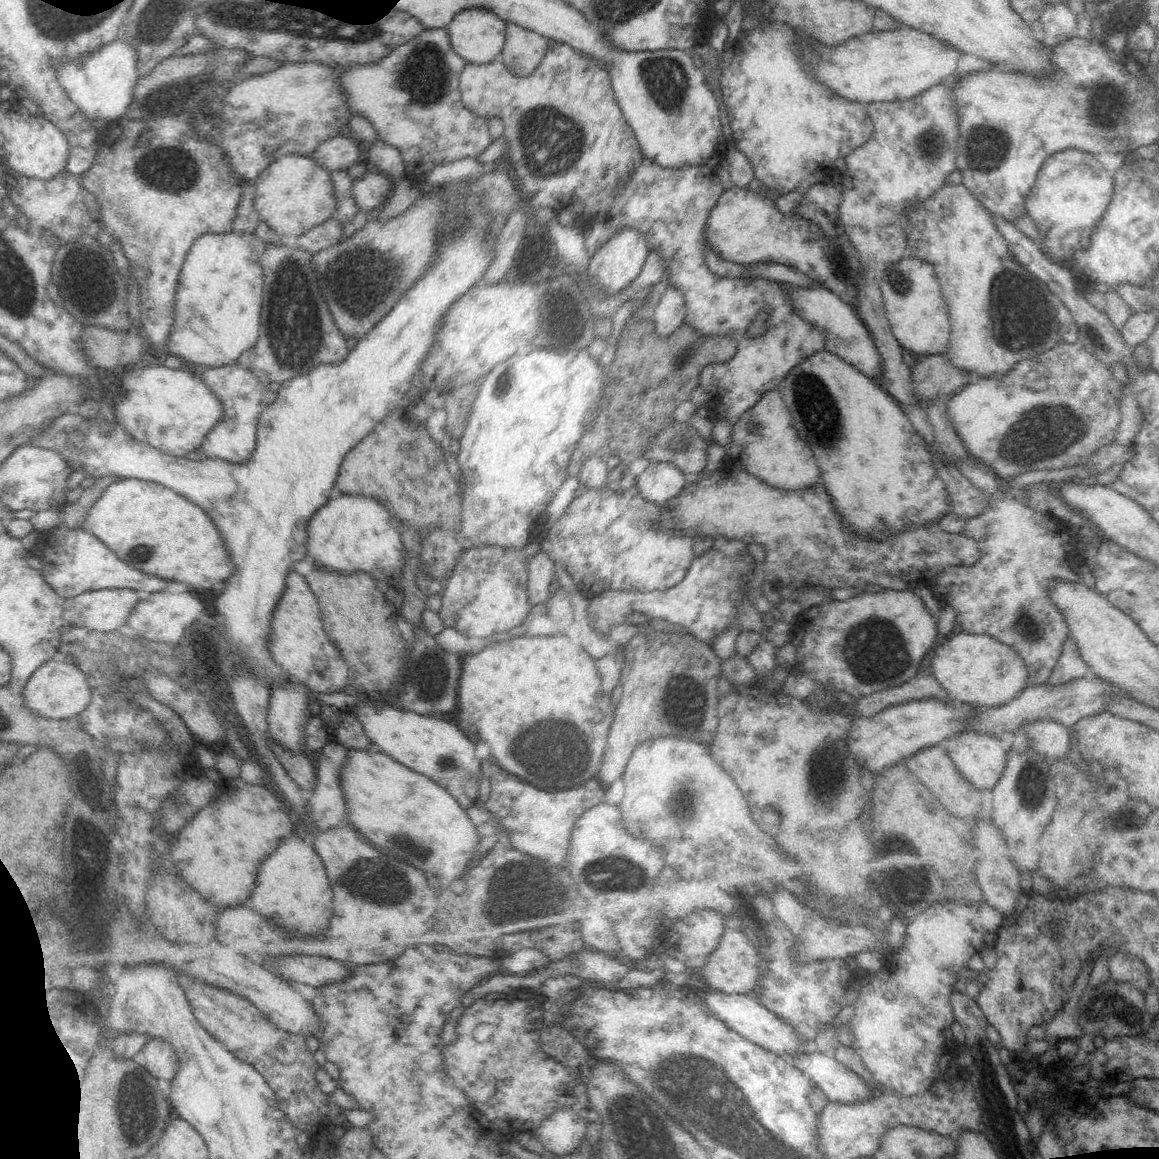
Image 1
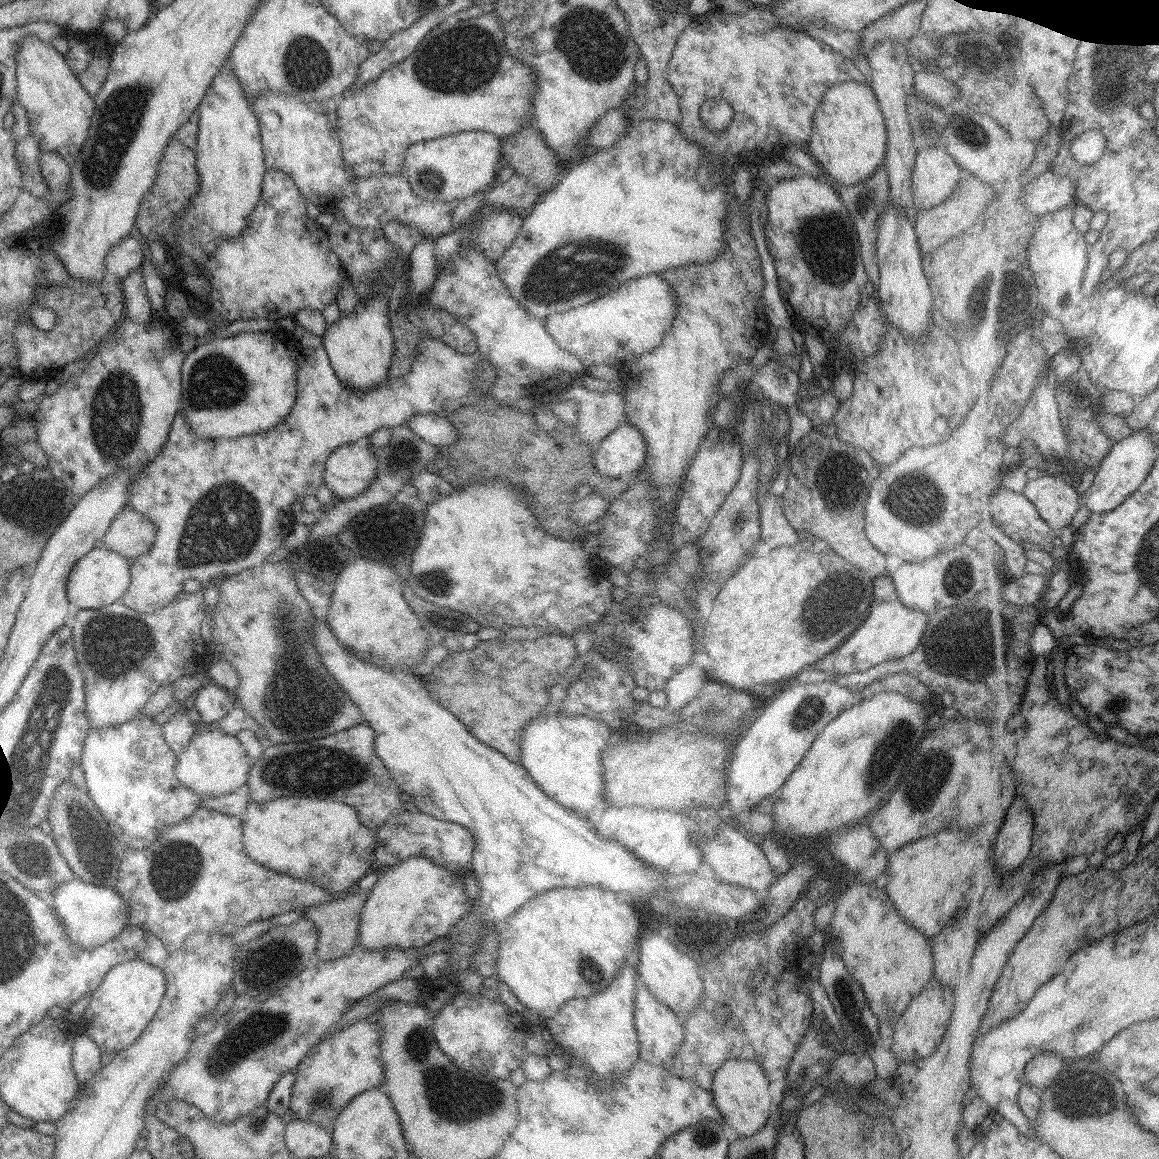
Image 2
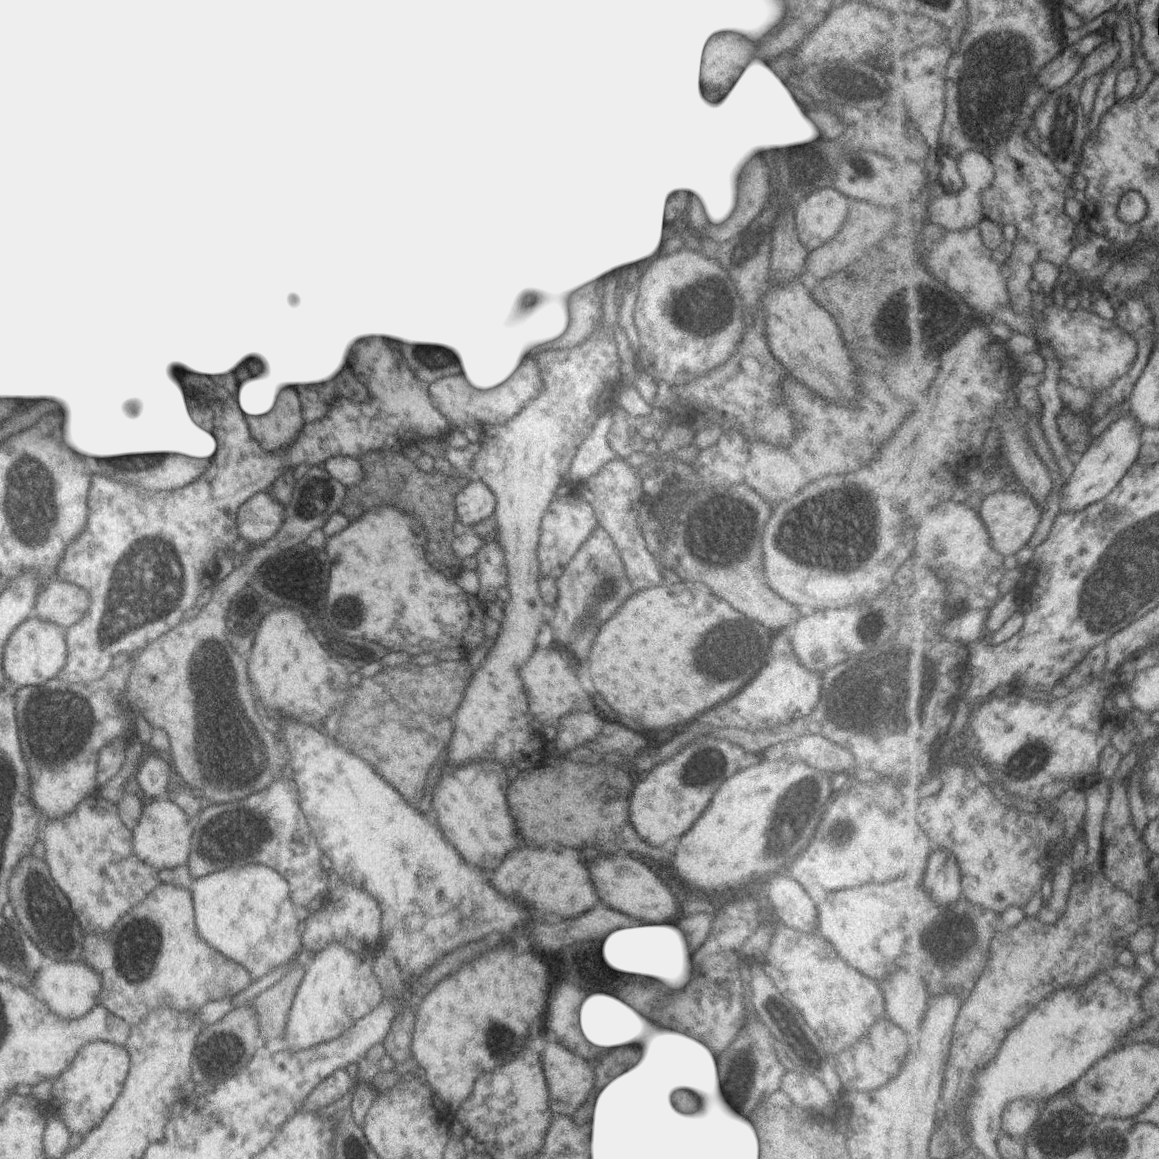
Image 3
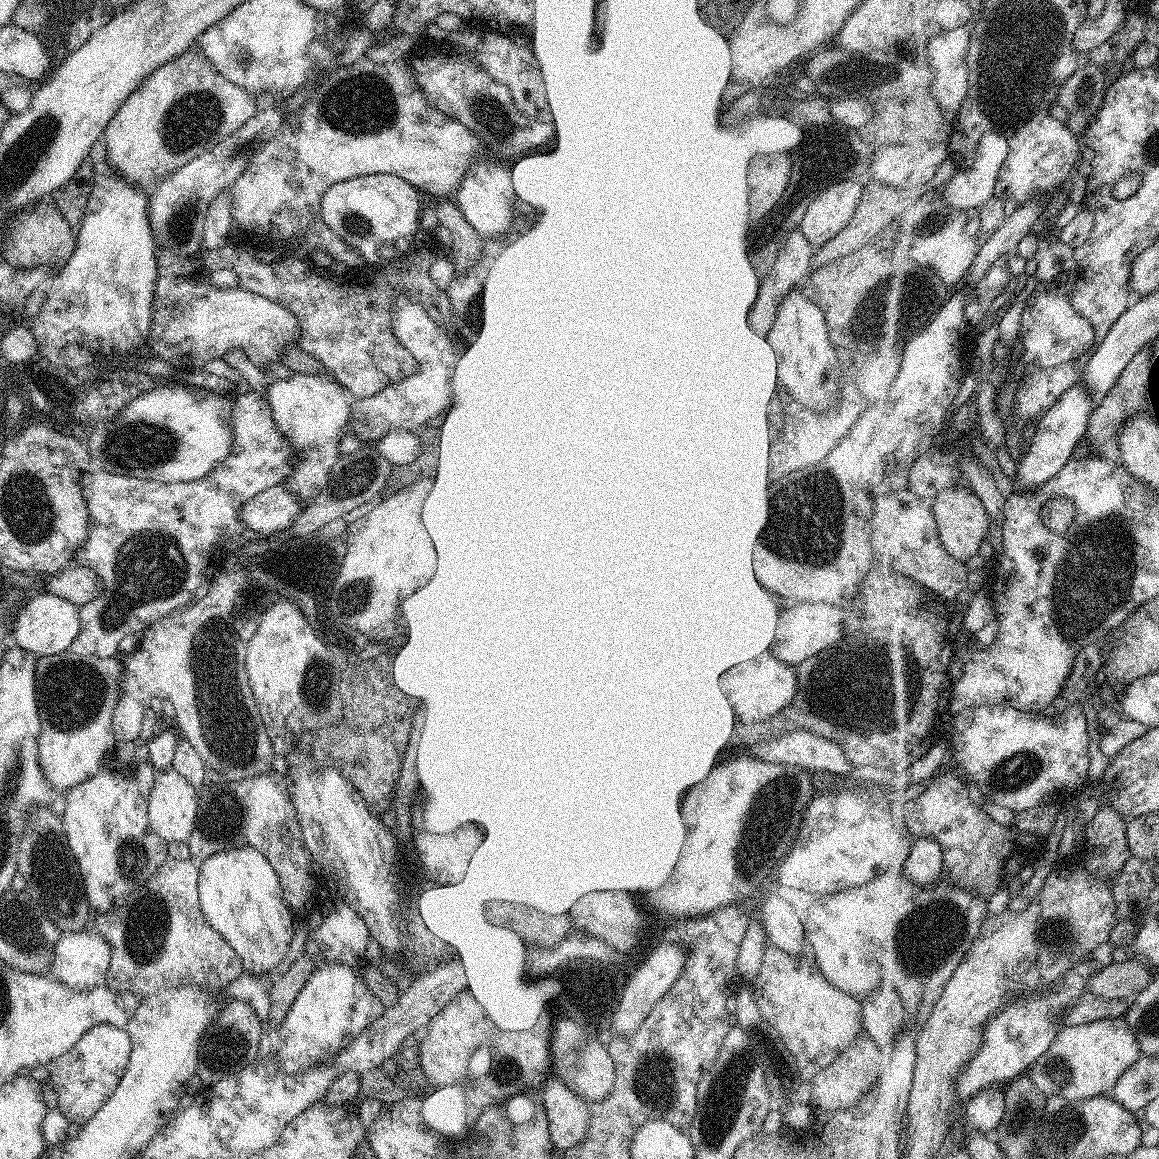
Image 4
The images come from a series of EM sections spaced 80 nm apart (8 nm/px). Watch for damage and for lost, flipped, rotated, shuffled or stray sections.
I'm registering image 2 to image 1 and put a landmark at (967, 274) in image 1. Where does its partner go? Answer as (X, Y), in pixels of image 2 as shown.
(418, 106)

